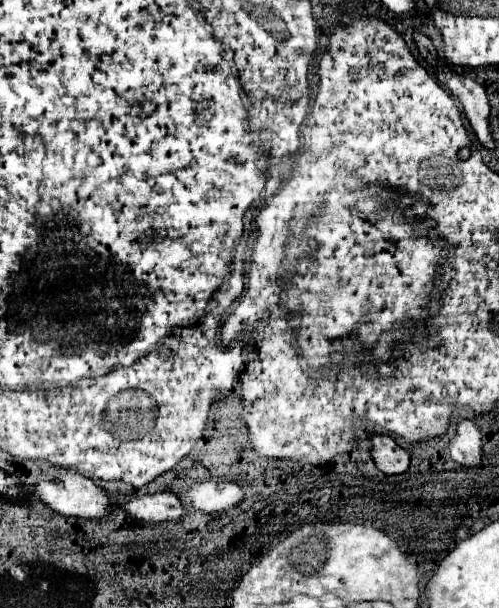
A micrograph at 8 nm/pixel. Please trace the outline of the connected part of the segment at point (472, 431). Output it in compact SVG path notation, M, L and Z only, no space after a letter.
M457 420L455 434L449 440L449 454L461 466L475 466L481 460L481 432L473 420Z

